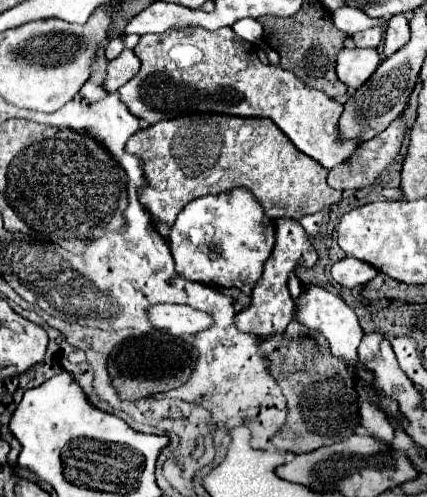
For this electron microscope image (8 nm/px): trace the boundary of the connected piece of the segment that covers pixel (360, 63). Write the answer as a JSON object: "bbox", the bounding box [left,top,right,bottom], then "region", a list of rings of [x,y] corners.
{"bbox":[336,47,380,89],"region":[[[358,47],[342,49],[338,53],[336,73],[344,85],[358,89],[370,79],[370,75],[378,69],[378,65],[380,65],[380,55],[376,49],[358,49]]]}

